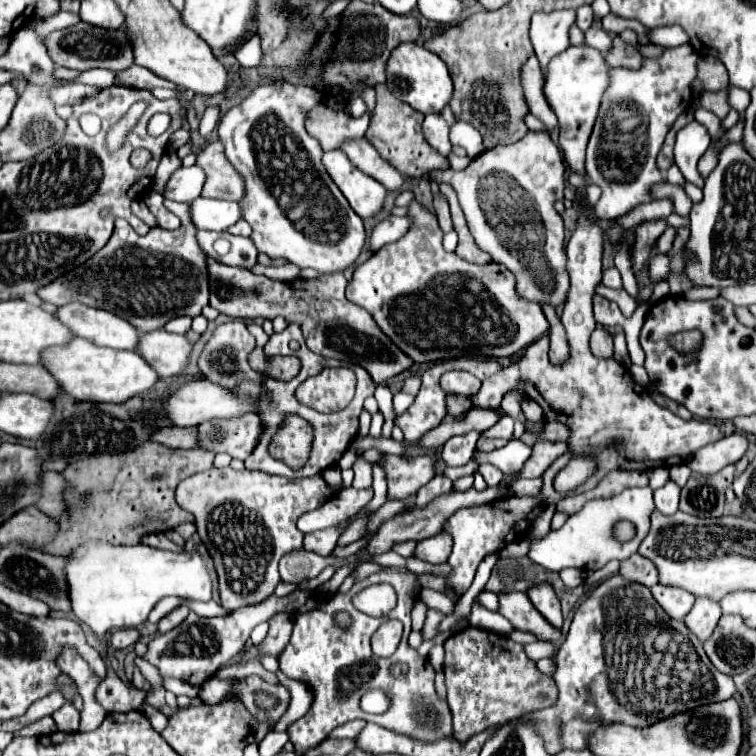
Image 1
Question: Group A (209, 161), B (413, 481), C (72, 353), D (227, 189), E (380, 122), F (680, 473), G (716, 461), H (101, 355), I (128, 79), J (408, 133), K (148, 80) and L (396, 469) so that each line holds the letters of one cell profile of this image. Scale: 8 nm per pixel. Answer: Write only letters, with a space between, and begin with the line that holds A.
A D
B L
C H
E J
F
G
I K

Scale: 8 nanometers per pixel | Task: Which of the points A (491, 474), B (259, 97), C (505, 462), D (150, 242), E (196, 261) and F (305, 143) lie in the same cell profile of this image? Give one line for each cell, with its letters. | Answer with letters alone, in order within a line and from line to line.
A
B F
C
D E

